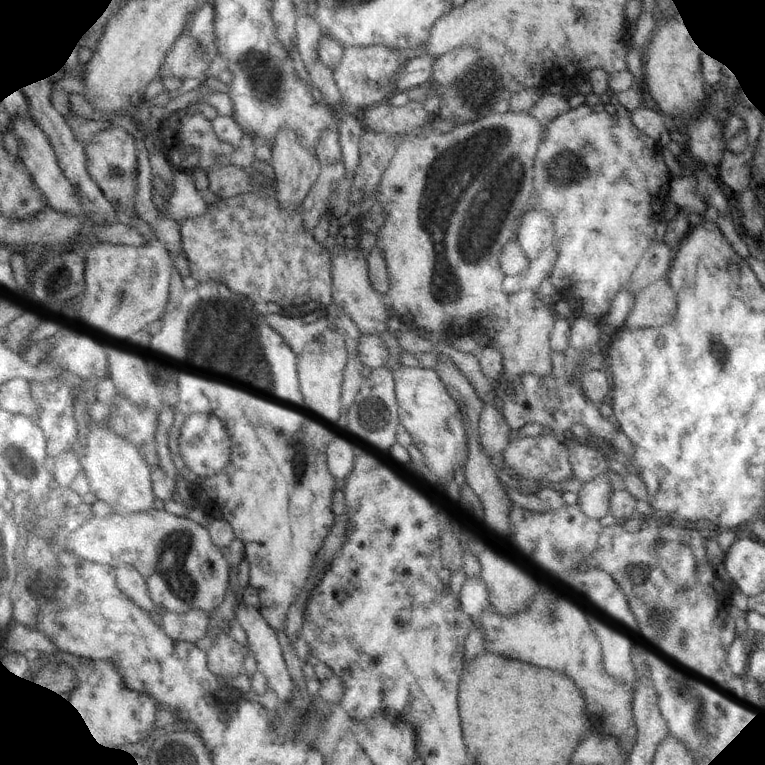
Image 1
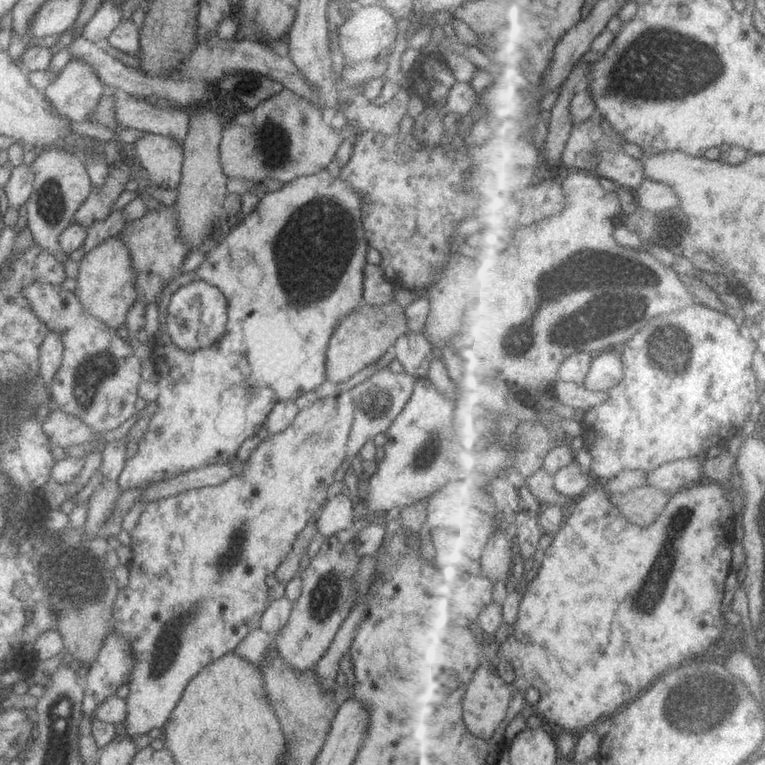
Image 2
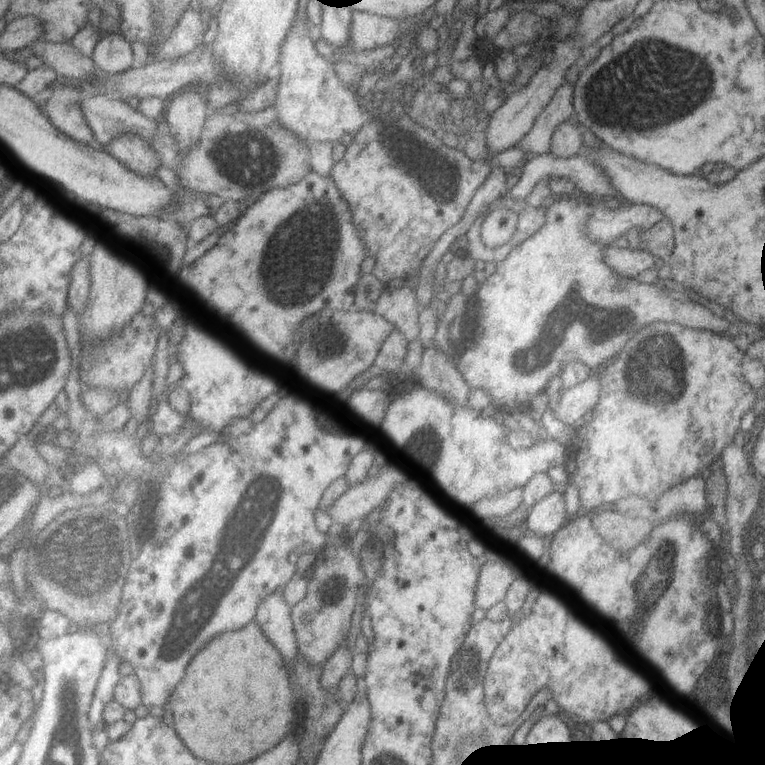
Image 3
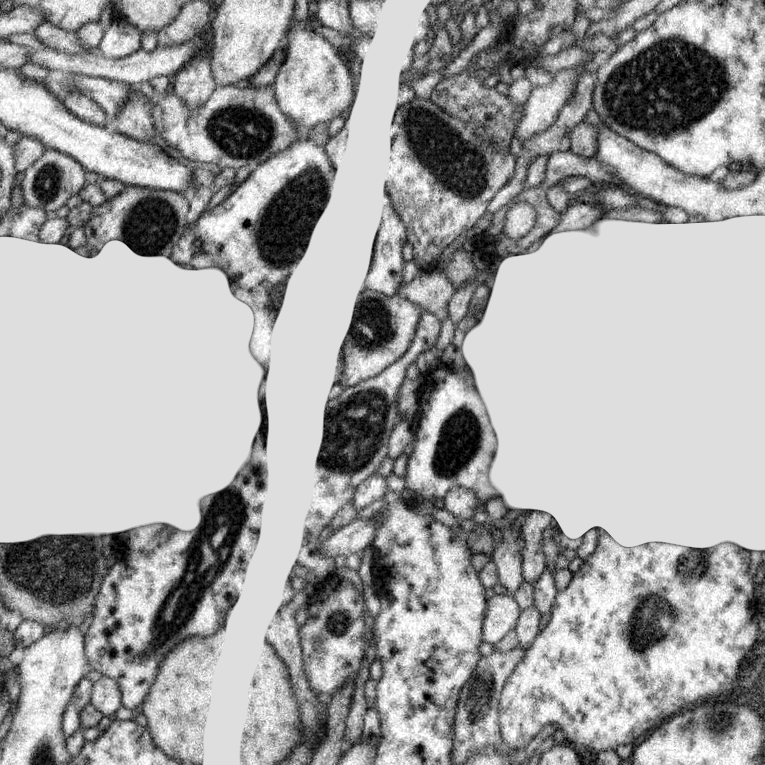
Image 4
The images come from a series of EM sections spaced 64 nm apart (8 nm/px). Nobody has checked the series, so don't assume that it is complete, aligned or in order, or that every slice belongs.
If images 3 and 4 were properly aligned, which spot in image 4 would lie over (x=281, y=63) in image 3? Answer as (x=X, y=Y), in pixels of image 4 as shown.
(x=283, y=40)

